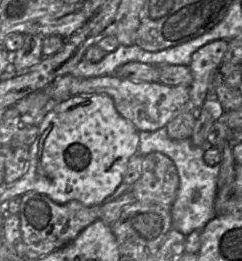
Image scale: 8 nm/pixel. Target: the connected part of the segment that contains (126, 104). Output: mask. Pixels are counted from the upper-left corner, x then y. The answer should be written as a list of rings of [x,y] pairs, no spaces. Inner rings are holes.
[[[66,74],[42,89],[48,96],[46,113],[60,102],[81,94],[107,94],[115,104],[119,114],[130,121],[138,131],[156,131],[165,127],[170,120],[190,107],[189,87],[169,86],[161,82],[132,81],[105,75],[91,78],[78,78]]]

